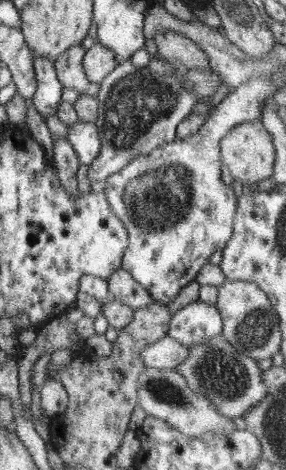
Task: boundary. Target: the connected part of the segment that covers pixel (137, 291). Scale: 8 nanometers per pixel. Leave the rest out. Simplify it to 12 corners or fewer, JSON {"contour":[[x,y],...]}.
{"contour":[[123,268],[108,280],[113,301],[133,310],[146,308],[154,299]]}

